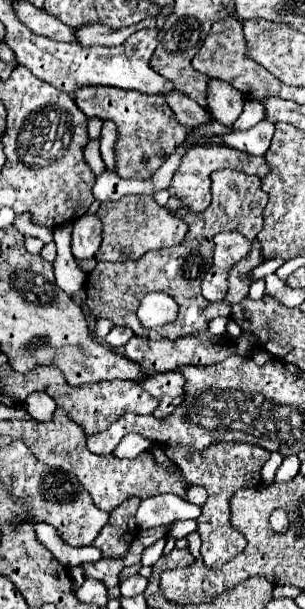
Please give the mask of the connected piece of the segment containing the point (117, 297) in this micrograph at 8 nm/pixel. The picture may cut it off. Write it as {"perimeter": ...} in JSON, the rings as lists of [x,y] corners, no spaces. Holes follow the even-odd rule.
{"perimeter":[[[232,169],[226,171],[216,171],[214,173],[214,189],[212,189],[212,205],[204,213],[188,213],[188,209],[180,209],[180,219],[188,221],[188,235],[186,239],[170,249],[158,249],[142,255],[136,261],[124,261],[124,263],[98,263],[94,271],[88,273],[86,281],[86,307],[88,311],[98,319],[110,319],[118,327],[130,327],[136,335],[146,335],[154,339],[180,339],[190,333],[198,333],[208,329],[208,323],[214,317],[228,317],[232,305],[240,303],[248,295],[248,281],[240,279],[238,275],[248,273],[250,267],[256,267],[262,257],[260,257],[260,243],[256,241],[258,231],[262,229],[262,211],[268,203],[268,193],[262,189],[262,179],[260,177],[248,177],[246,173],[238,173]],[[222,231],[238,231],[244,237],[252,241],[250,253],[230,269],[228,277],[228,293],[222,301],[212,303],[206,301],[200,293],[200,281],[202,275],[208,273],[212,267],[212,257],[214,257],[214,235]],[[150,291],[164,291],[168,293],[180,307],[178,319],[170,323],[168,327],[158,327],[154,331],[142,327],[142,323],[136,317],[136,309],[142,301],[142,297]]]}

